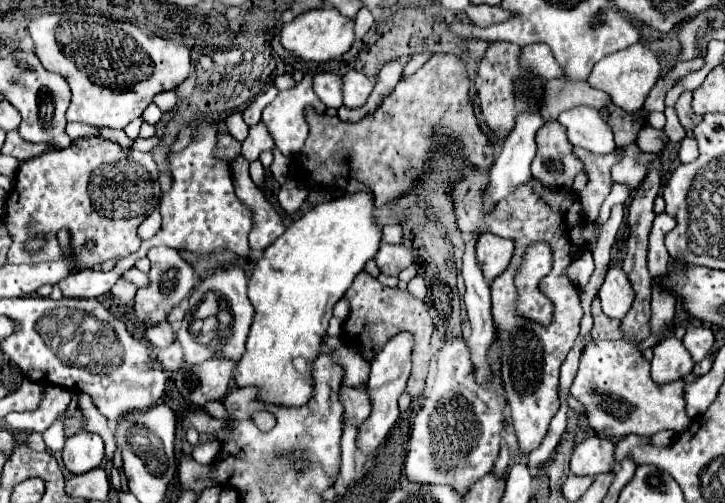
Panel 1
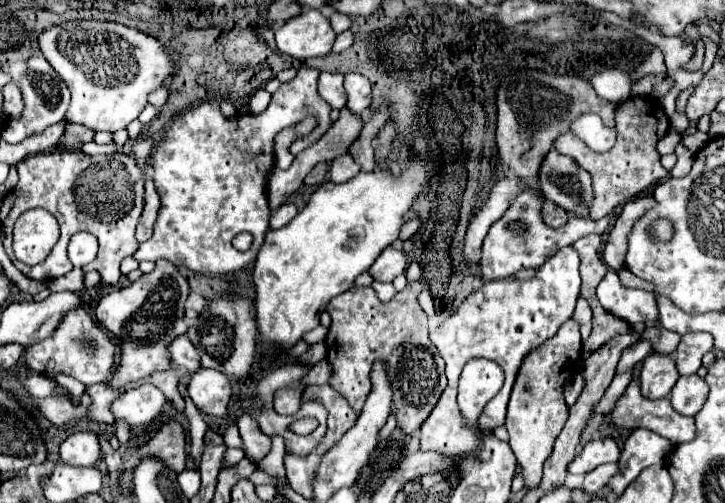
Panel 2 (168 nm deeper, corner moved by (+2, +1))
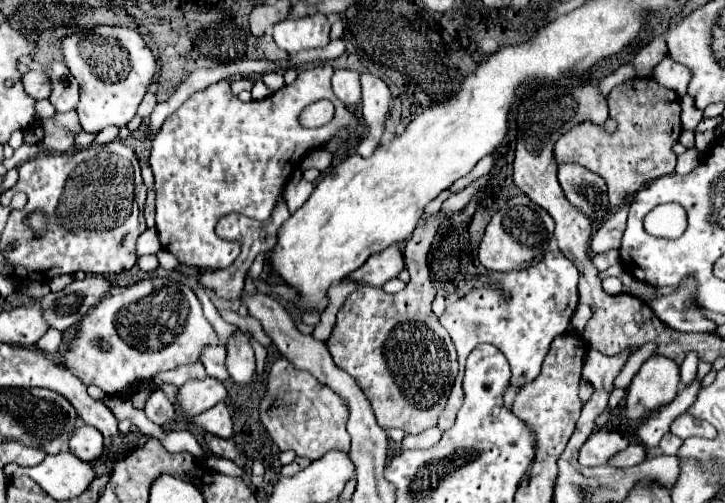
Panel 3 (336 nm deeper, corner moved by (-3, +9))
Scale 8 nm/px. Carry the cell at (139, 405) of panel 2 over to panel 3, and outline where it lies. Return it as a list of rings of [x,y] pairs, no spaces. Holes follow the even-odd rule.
[[[155,389],[145,405],[145,413],[155,425],[165,425],[173,417],[175,407],[173,407],[173,403],[169,403],[169,399],[165,397],[165,393],[161,389]]]

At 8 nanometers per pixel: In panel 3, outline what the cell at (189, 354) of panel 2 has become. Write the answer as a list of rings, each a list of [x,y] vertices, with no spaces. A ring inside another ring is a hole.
[[[219,345],[219,347],[207,347],[207,351],[203,351],[201,363],[205,365],[205,369],[207,369],[207,373],[211,377],[215,377],[215,379],[219,379],[223,383],[233,383],[229,371],[225,367],[225,357],[227,357],[227,351],[225,351],[223,345]]]

